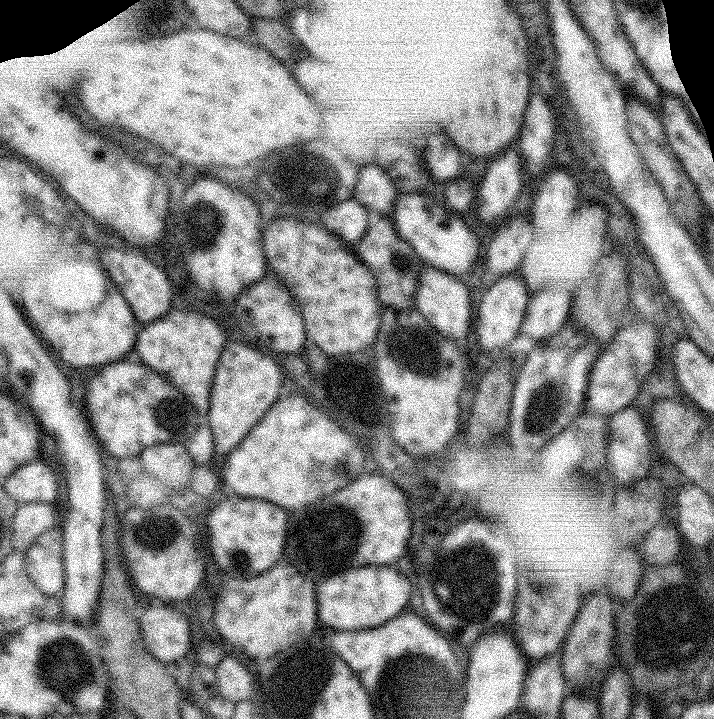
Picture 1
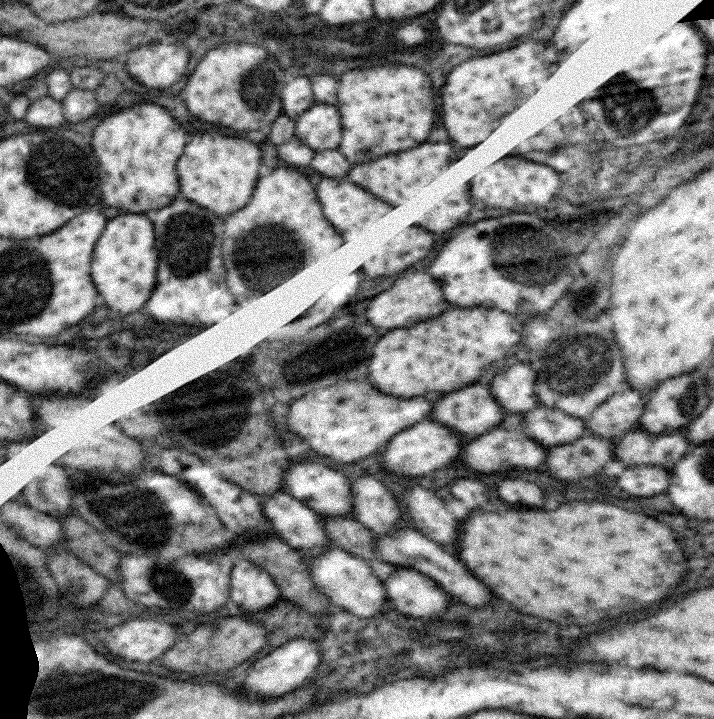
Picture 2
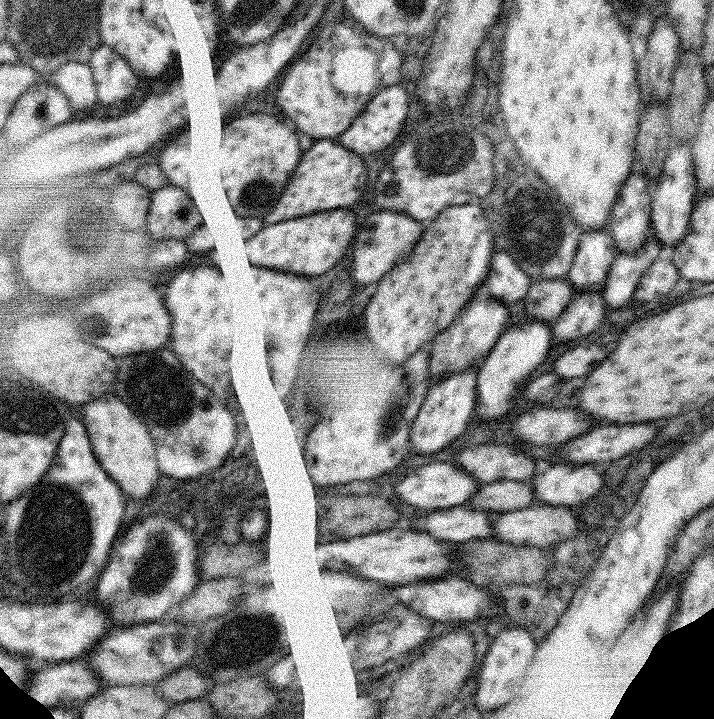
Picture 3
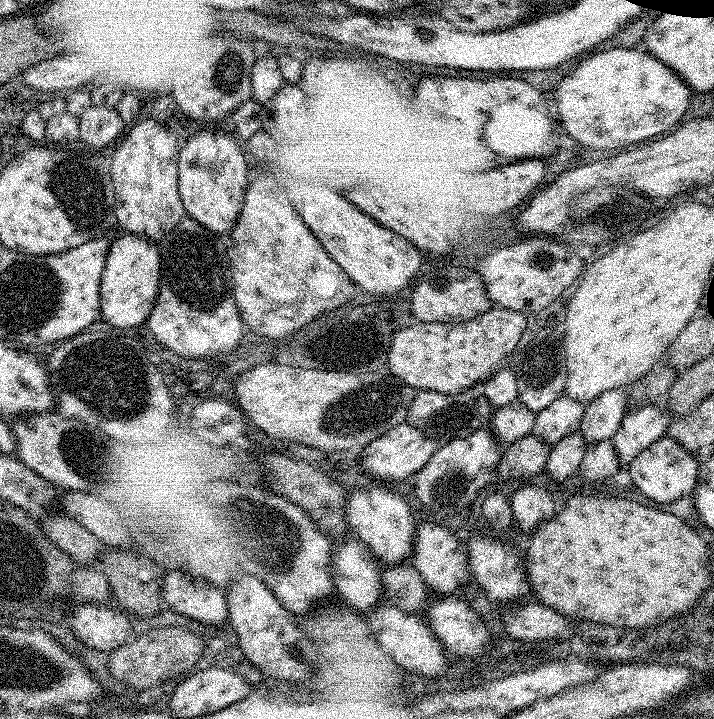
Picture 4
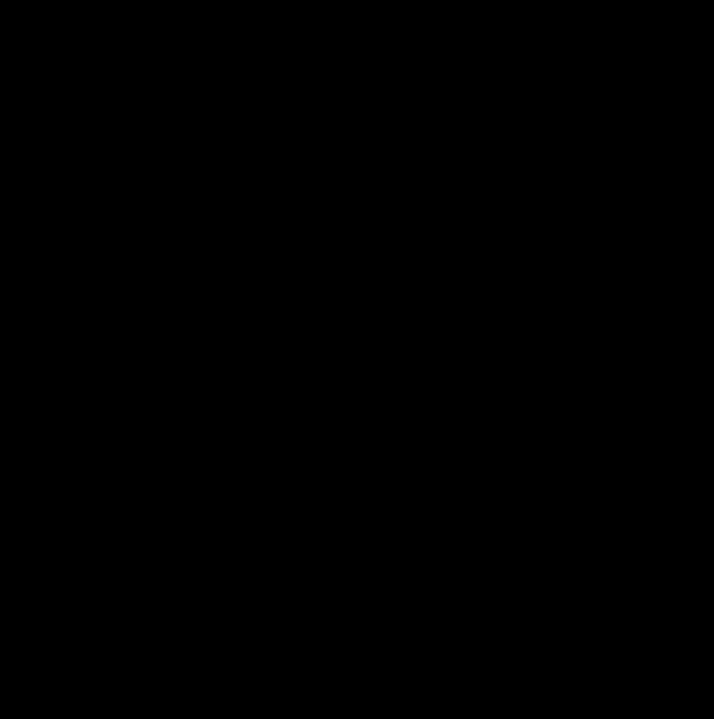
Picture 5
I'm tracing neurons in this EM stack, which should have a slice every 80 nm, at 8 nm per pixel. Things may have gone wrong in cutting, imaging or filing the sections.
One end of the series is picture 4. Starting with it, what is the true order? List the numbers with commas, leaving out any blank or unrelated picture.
4, 1, 3, 2

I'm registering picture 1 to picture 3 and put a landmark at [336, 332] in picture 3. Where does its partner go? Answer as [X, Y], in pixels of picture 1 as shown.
[330, 384]

